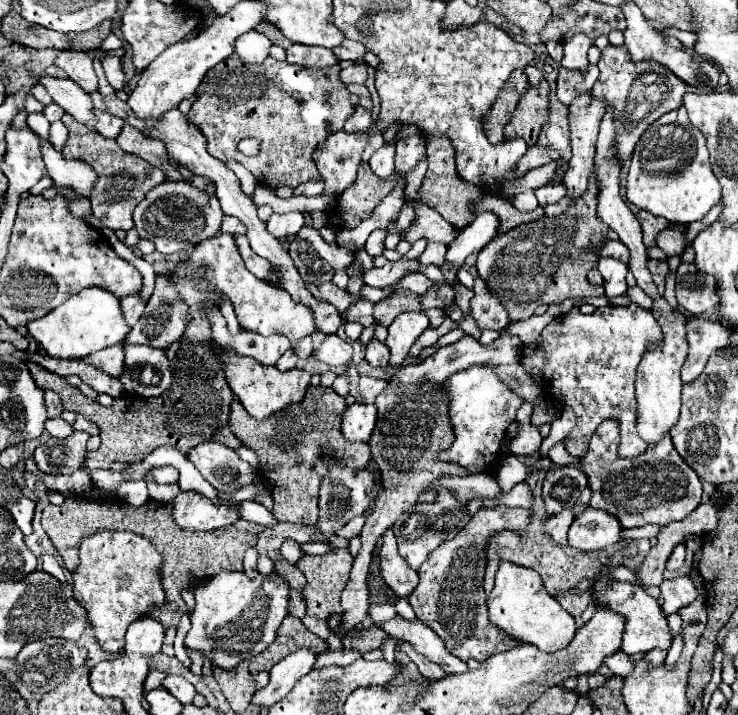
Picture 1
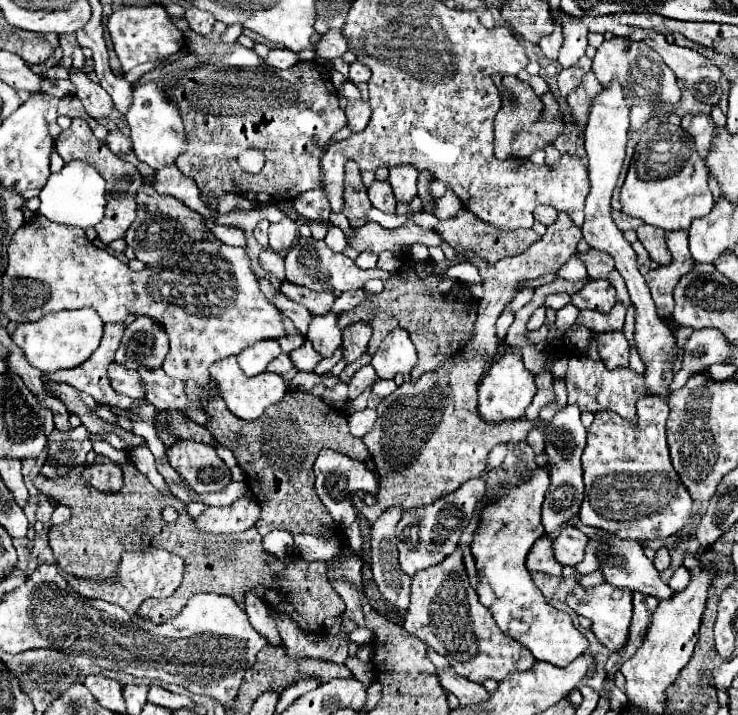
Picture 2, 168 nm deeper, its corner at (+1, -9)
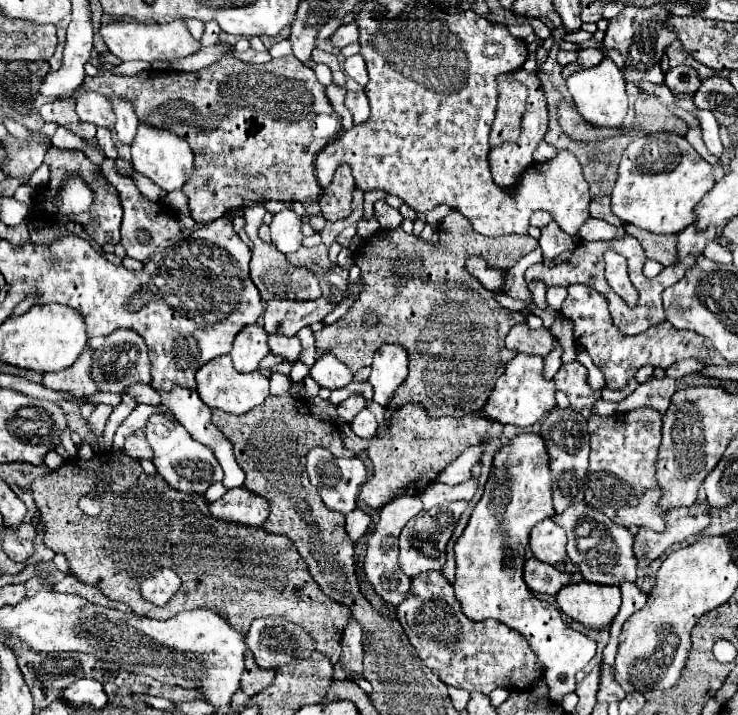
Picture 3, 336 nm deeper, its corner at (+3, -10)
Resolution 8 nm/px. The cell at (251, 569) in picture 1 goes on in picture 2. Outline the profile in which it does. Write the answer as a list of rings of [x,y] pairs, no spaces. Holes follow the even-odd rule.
[[[247,592],[245,608],[247,608],[247,616],[249,616],[251,626],[267,640],[267,644],[273,648],[283,646],[283,640],[281,640],[277,626],[275,626],[275,614],[255,594]]]

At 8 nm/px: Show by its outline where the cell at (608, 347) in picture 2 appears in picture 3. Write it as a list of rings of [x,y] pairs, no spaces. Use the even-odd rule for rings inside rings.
[[[571,285],[567,291],[569,291],[569,295],[561,307],[561,313],[575,323],[577,345],[581,345],[589,351],[593,363],[603,371],[605,383],[609,389],[623,389],[627,385],[627,381],[643,365],[667,369],[675,361],[687,359],[687,357],[695,357],[697,361],[709,363],[709,355],[705,351],[703,337],[697,335],[695,331],[673,329],[671,323],[663,321],[659,325],[649,327],[649,331],[645,331],[643,335],[627,337],[613,327],[613,321],[609,315],[609,303],[599,291],[593,291],[593,287],[585,287],[585,285]]]

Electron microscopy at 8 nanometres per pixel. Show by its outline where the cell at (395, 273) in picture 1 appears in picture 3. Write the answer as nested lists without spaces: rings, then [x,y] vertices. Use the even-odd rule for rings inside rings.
[[[319,297],[315,301],[273,299],[267,303],[265,311],[265,331],[293,337],[301,327],[323,321],[327,317],[325,313],[331,313],[335,307],[337,303],[327,297]]]

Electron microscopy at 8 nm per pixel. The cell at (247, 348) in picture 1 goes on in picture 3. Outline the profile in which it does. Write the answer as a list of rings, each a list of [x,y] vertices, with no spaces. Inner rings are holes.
[[[249,325],[233,341],[231,349],[233,365],[239,373],[253,373],[259,367],[259,361],[269,355],[267,331],[261,325]]]

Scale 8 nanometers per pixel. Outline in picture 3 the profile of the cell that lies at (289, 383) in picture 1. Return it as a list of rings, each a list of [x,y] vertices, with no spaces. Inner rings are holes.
[[[229,355],[217,357],[209,363],[205,363],[197,375],[197,393],[203,399],[205,405],[209,405],[211,409],[221,409],[233,415],[243,415],[247,411],[251,411],[253,407],[259,407],[267,395],[269,395],[269,379],[261,373],[261,371],[253,371],[253,373],[239,373],[235,371]]]

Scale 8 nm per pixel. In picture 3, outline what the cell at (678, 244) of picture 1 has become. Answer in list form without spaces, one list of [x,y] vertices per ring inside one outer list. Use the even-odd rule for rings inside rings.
[[[625,225],[625,231],[641,243],[641,247],[645,249],[649,259],[655,259],[665,267],[675,261],[677,235],[655,235],[655,233],[643,231],[643,229],[633,227],[633,225]]]

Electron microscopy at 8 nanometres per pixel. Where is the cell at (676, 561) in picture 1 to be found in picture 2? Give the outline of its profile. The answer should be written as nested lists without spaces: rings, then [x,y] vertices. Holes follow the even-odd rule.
[[[659,548],[657,554],[655,554],[655,558],[653,558],[653,564],[655,564],[655,568],[657,568],[659,572],[663,572],[665,568],[669,568],[669,564],[671,564],[669,550],[667,550],[667,548]]]

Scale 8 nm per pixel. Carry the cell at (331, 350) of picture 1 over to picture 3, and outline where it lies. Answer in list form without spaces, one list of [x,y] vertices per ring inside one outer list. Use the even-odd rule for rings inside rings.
[[[269,335],[269,347],[275,355],[281,355],[289,363],[297,363],[303,351],[297,337],[283,337],[283,335]]]

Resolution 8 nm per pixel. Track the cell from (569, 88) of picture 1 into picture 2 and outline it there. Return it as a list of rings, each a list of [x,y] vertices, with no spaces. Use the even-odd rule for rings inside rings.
[[[583,56],[581,60],[577,60],[575,66],[571,68],[563,68],[559,74],[559,92],[561,96],[567,96],[573,88],[577,88],[579,80],[591,70],[591,58]]]

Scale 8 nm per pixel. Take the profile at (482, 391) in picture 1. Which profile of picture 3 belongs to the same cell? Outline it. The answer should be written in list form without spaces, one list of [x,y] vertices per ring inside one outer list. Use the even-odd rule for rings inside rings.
[[[515,355],[507,367],[505,373],[497,379],[493,393],[489,395],[485,403],[485,415],[491,421],[499,421],[503,425],[511,423],[517,427],[531,427],[535,425],[545,413],[549,413],[555,407],[555,385],[553,381],[545,381],[541,377],[543,371],[543,357],[533,355]]]

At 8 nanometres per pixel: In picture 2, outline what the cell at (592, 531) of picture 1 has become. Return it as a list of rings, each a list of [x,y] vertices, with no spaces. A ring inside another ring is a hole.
[[[573,526],[561,528],[561,532],[553,538],[555,560],[561,566],[575,566],[577,562],[583,560],[585,544],[587,544],[587,536],[581,530]]]

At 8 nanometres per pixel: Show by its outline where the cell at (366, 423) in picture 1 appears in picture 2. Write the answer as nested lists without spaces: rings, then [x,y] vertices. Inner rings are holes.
[[[365,408],[365,410],[359,410],[359,412],[353,412],[349,416],[349,432],[357,438],[363,438],[375,424],[375,418],[377,418],[377,412],[371,410],[371,408]]]

